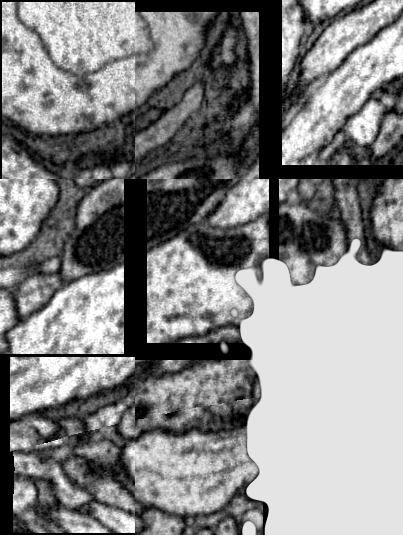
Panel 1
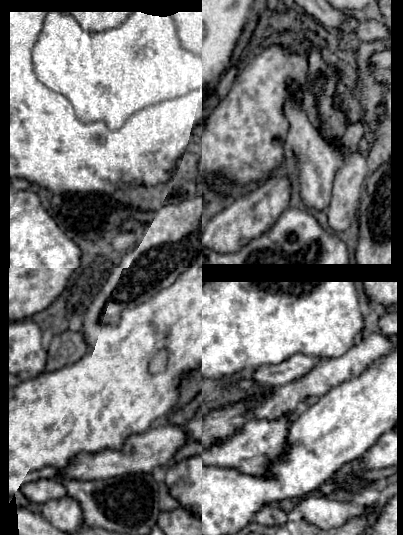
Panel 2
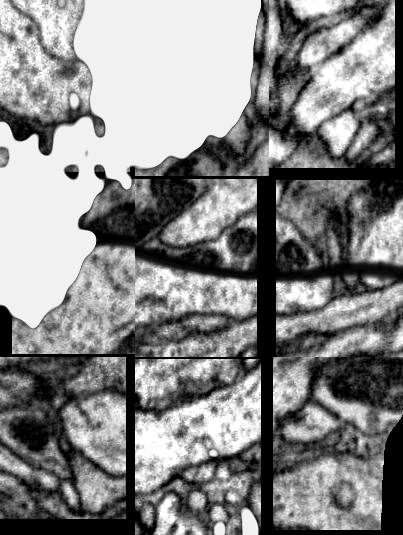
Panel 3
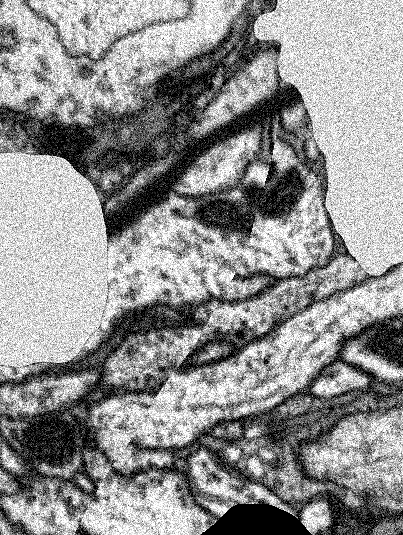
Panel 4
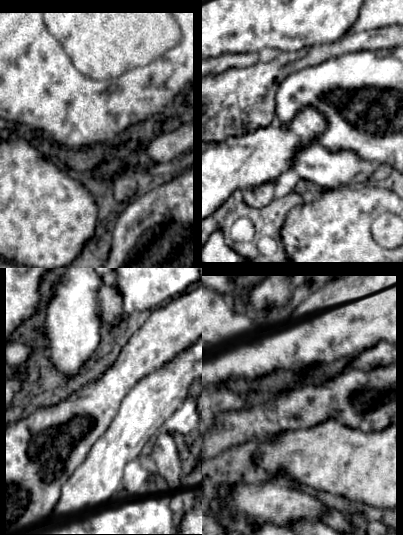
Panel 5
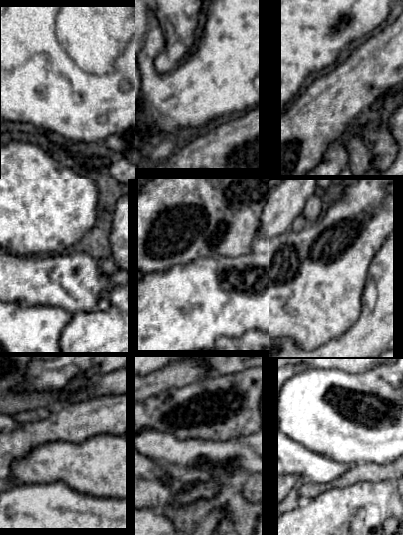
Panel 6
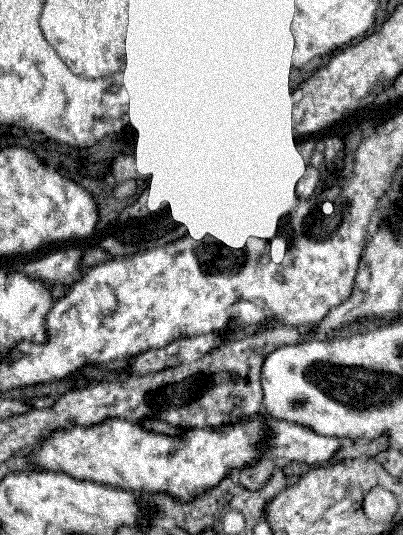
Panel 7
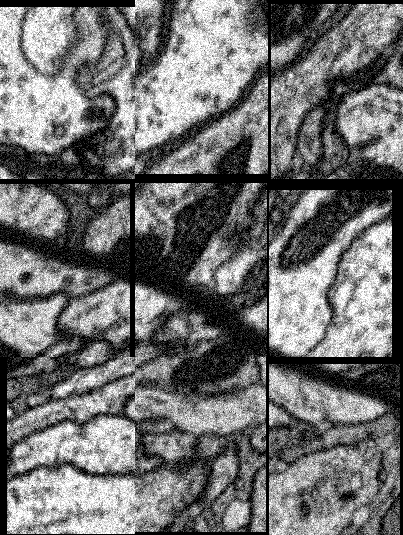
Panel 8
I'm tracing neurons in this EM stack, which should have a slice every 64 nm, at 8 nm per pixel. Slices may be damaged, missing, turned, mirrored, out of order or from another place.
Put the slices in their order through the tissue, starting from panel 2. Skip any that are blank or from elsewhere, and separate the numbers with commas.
2, 4, 3, 1, 5, 7, 6, 8

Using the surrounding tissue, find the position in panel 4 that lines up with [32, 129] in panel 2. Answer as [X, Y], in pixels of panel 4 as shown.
[21, 57]

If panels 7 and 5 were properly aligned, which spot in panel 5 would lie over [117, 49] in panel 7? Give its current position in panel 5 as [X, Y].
[123, 47]

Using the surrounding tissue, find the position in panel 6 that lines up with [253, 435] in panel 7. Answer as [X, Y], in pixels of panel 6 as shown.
[256, 455]

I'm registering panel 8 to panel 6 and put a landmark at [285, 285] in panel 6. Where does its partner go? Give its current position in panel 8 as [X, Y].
[259, 300]

